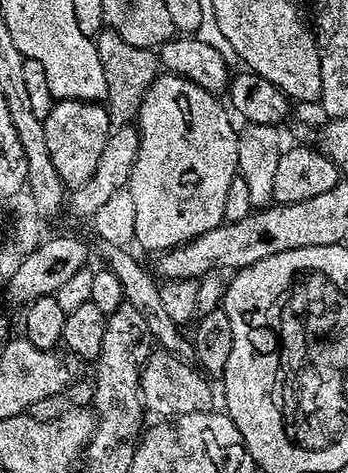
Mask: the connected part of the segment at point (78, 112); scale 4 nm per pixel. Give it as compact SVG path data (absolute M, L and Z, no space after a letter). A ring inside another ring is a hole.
M63 98L55 101L52 112L42 119L42 124L48 154L64 186L73 188L85 184L100 161L100 152L104 152L104 144L112 129L105 105Z

